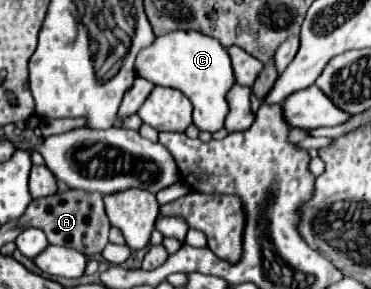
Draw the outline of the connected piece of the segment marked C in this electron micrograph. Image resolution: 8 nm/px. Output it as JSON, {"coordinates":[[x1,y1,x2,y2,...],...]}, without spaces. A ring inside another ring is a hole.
{"coordinates":[[172,31,158,35,152,45,142,49,134,63,136,75,152,81,160,87,174,87,182,91,194,105,194,125,200,131,218,131,224,127,228,113,226,93,234,85,234,73,226,49,204,33,196,31]]}

